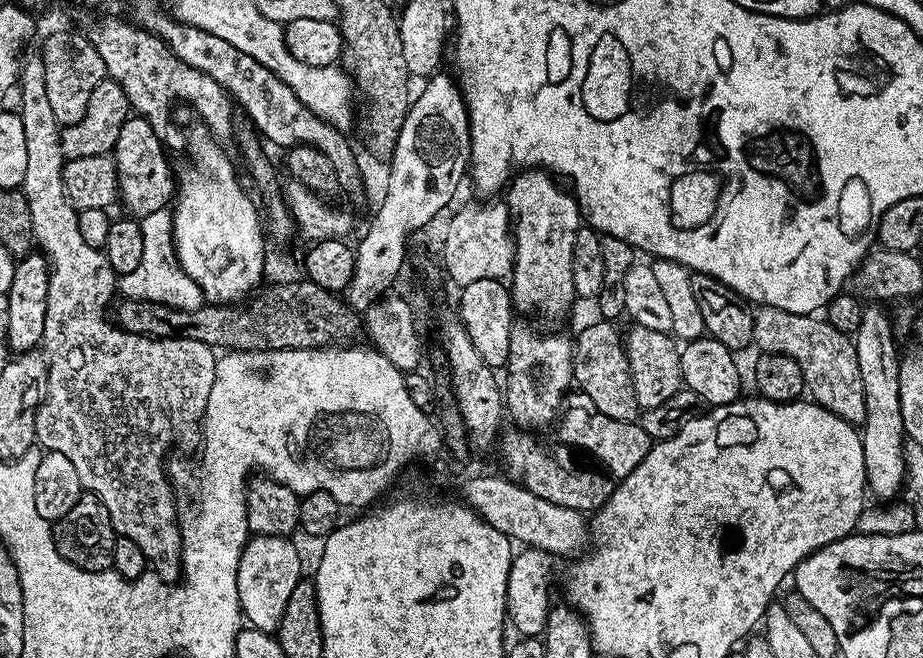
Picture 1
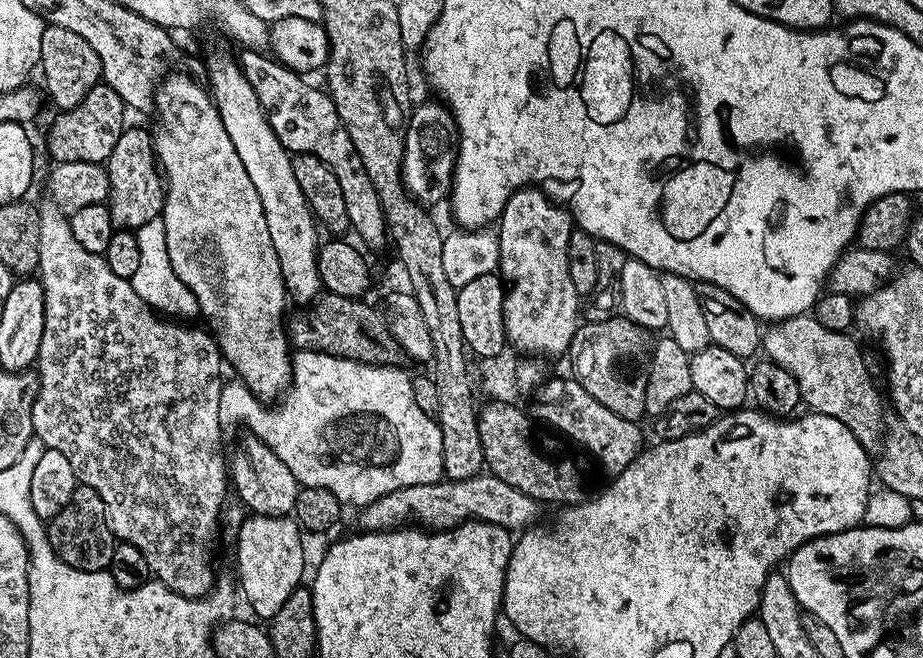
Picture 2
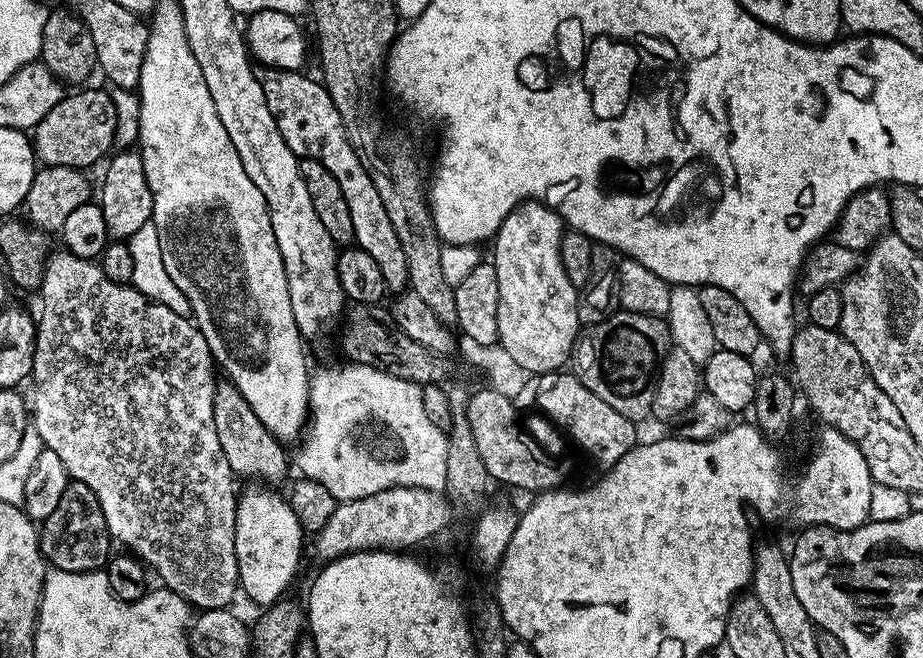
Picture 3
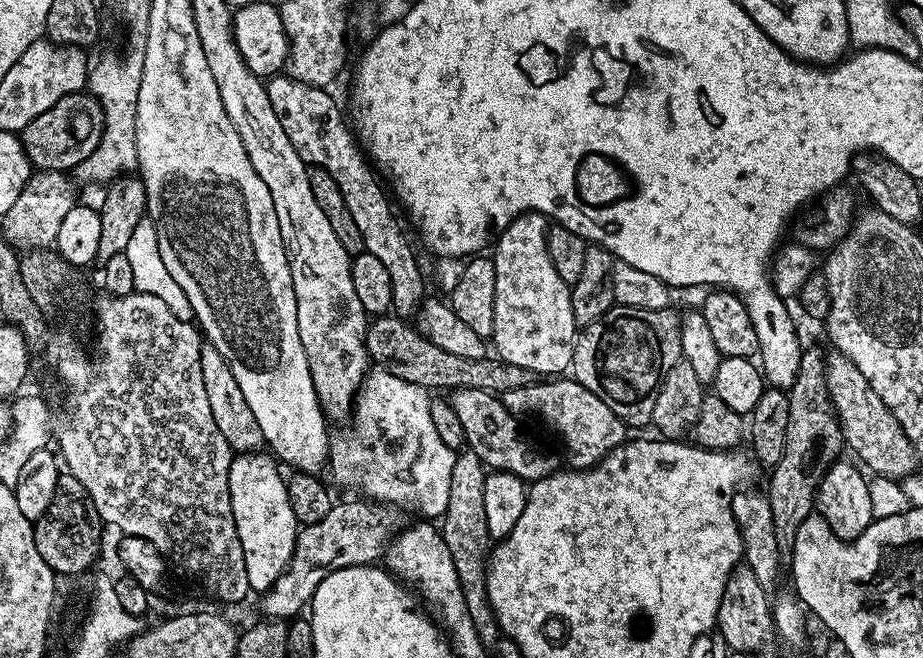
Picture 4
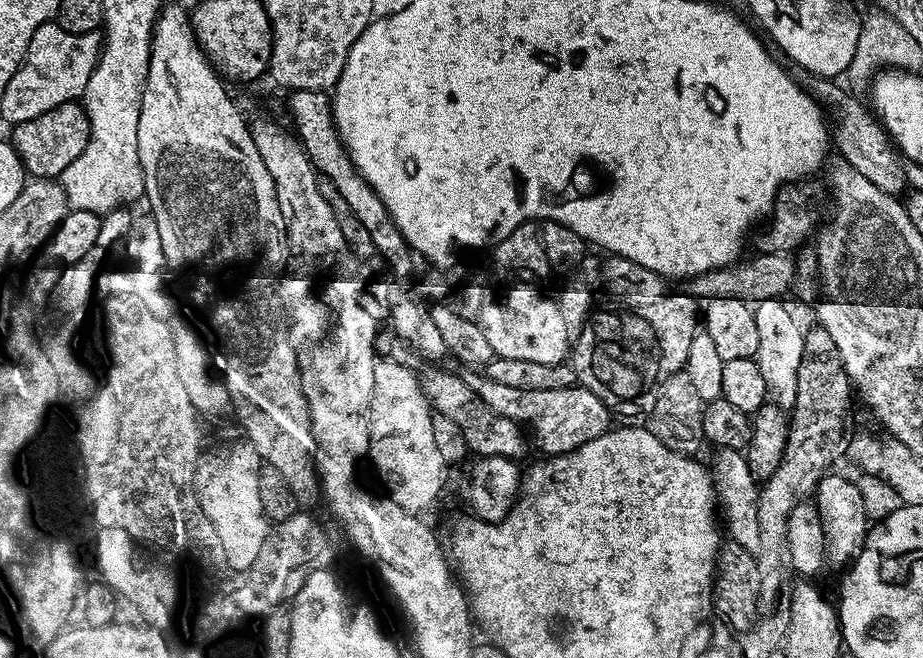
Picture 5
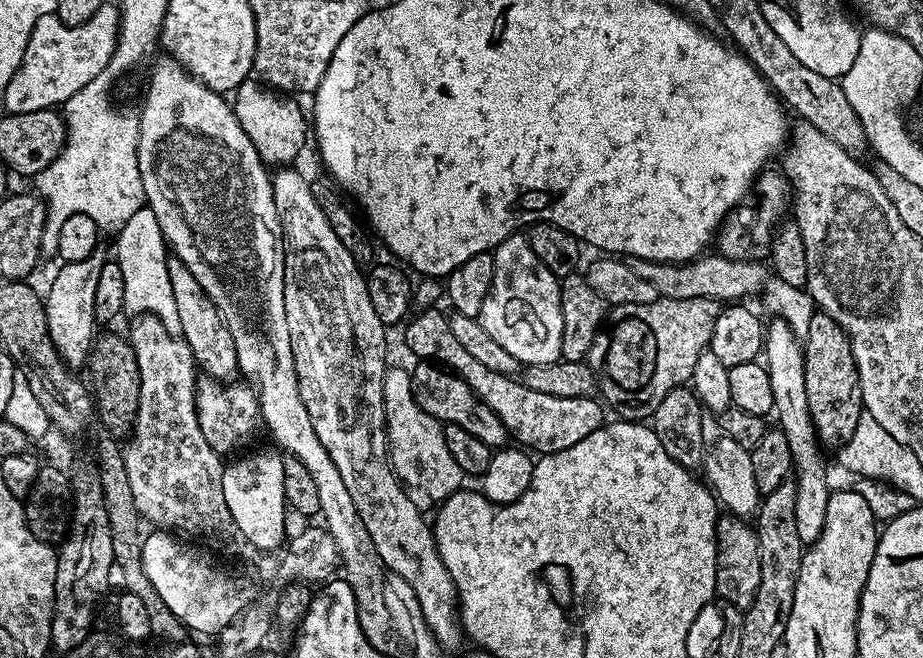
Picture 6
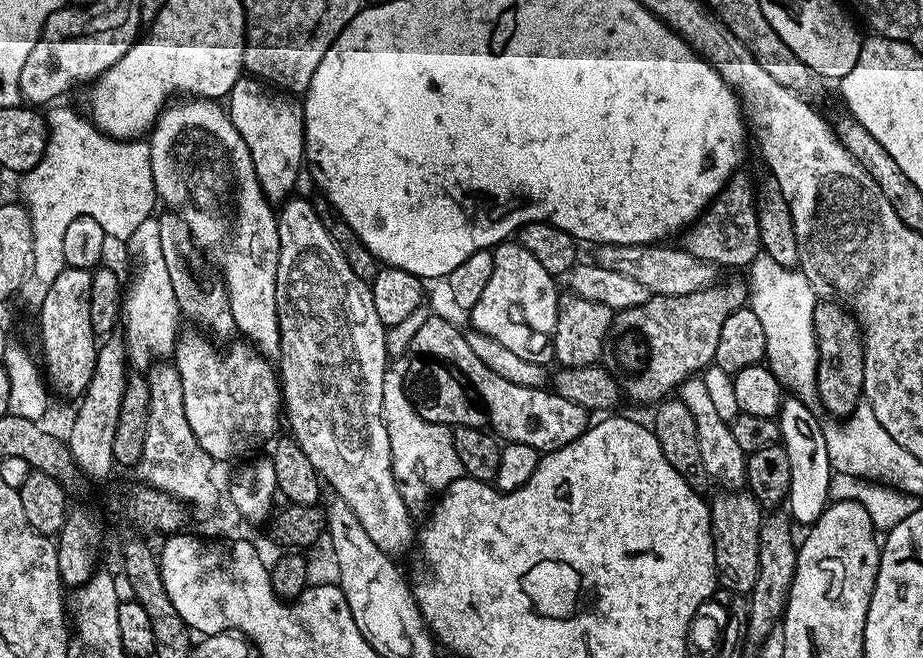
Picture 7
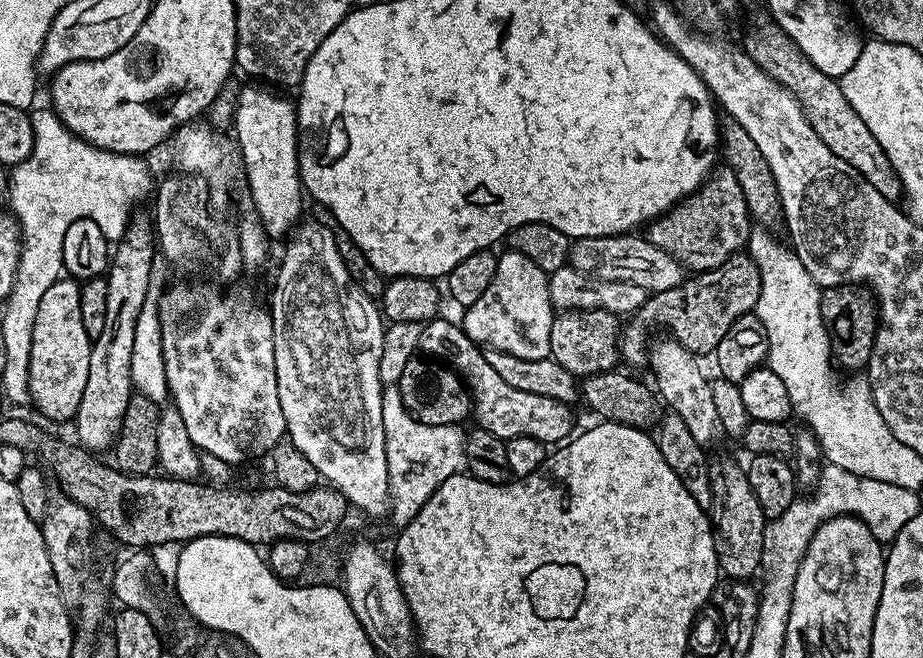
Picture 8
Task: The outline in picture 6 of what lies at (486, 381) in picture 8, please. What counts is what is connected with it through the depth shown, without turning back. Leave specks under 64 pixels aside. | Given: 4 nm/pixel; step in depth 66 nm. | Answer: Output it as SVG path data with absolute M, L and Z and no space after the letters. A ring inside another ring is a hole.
M420 310L416 317L413 315L407 321L409 324L404 332L404 340L408 343L409 350L420 356L416 358L435 358L441 365L447 366L463 378L474 389L479 400L486 402L486 406L490 406L490 410L494 410L494 414L502 418L509 437L517 445L536 454L566 450L574 446L574 442L582 442L586 434L594 434L594 430L598 430L605 423L605 405L599 399L592 396L554 398L554 394L538 394L538 390L530 390L530 386L526 386L519 379L503 376L487 366L482 366L482 362L476 361L458 343L458 338L454 338L448 325L448 316L432 311L436 310Z

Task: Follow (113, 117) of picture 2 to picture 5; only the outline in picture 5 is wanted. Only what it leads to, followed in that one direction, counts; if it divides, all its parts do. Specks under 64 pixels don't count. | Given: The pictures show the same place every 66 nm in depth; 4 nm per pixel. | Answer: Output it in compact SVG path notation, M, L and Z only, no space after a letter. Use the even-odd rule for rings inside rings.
M69 102L38 114L38 118L11 125L10 131L10 143L25 173L32 178L56 178L84 149L88 141L88 116L79 103Z

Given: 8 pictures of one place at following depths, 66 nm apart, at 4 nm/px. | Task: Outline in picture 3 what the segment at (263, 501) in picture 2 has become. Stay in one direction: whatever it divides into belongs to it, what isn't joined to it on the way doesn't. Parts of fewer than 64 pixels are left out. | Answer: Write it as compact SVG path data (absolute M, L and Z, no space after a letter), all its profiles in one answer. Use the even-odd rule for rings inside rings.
M227 378L221 379L214 390L214 430L218 430L218 442L222 442L222 454L226 462L230 462L233 476L249 476L252 482L276 486L287 474L290 456L284 453L285 445L277 440L273 432L266 430L266 426L262 426L258 414L250 410L250 402L242 398L242 394Z

